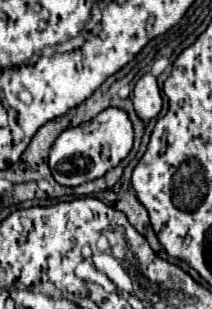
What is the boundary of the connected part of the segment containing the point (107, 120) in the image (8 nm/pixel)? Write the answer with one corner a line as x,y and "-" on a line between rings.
106,108
96,118
92,118
92,122
86,122
84,126
76,126
72,130
64,130
64,134
56,138
50,150
50,170
54,180
62,186
74,188
102,178
108,170
116,168
128,156
128,152
132,150
132,138
132,122
120,108

